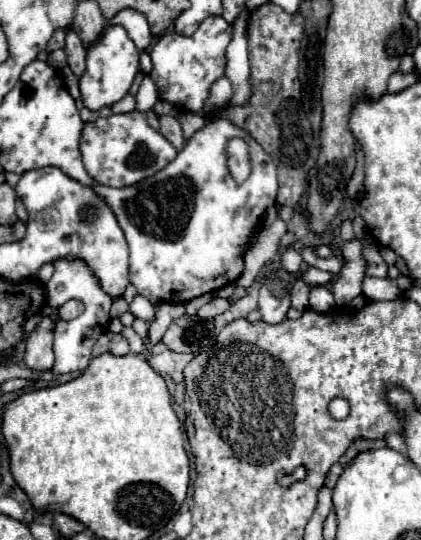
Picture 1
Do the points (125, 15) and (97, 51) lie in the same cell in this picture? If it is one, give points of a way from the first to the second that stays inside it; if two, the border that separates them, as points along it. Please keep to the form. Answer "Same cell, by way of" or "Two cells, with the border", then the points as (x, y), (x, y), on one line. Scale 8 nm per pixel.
Two cells, with the border (109, 23), (118, 23), (120, 26), (124, 26), (126, 32), (128, 33), (128, 36), (134, 41), (136, 48), (139, 48), (141, 51)

